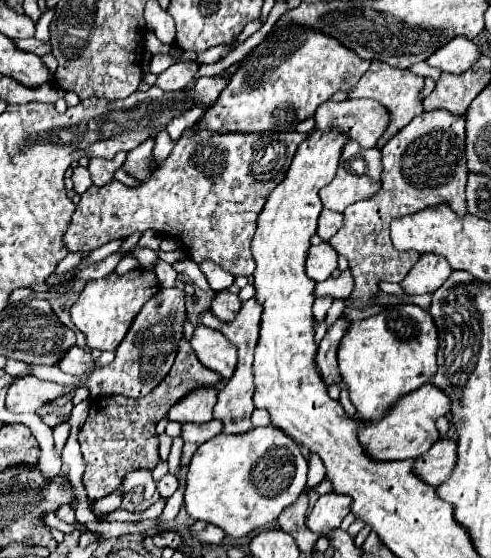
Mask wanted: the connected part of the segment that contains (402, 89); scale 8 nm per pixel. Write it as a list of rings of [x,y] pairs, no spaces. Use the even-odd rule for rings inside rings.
[[[373,59],[371,61],[371,67],[369,71],[359,79],[359,83],[349,91],[349,99],[375,99],[379,103],[383,103],[389,113],[391,113],[391,123],[385,131],[385,135],[379,139],[379,147],[387,143],[387,139],[391,135],[395,135],[395,131],[401,131],[413,117],[421,115],[423,113],[423,105],[421,105],[421,99],[419,99],[419,91],[423,89],[423,77],[411,73],[411,71],[403,71],[403,69],[395,69],[395,67],[389,67],[387,63],[383,61],[377,61]]]

